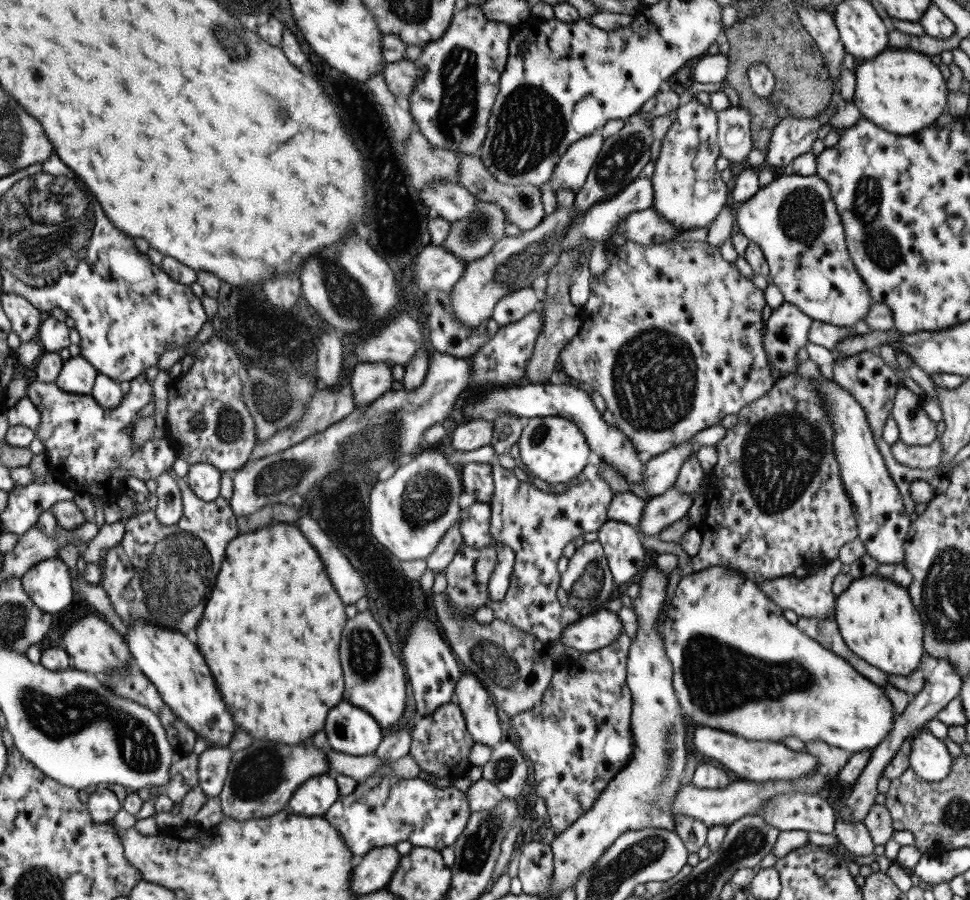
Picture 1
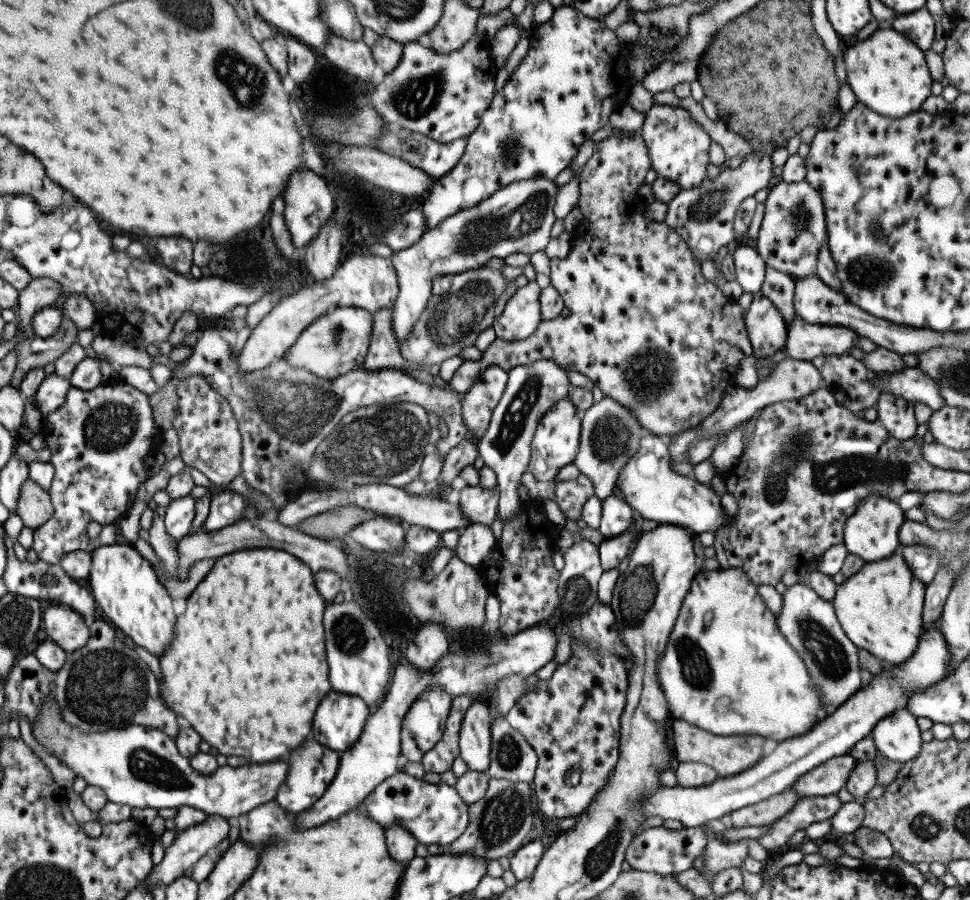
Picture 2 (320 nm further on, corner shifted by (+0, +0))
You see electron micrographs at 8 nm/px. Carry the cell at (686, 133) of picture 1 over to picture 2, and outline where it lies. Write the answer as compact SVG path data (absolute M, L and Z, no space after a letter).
M653 104L644 113L639 134L646 146L650 168L657 176L675 182L679 190L699 188L705 178L705 167L709 163L708 148L711 140L699 123L689 117L689 113L683 108Z

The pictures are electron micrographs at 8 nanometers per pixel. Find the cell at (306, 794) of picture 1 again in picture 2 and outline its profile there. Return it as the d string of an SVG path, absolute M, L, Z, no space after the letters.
M303 740L294 749L286 751L281 759L286 760L287 774L273 798L275 803L287 813L295 814L311 809L311 806L320 798L327 785L336 776L340 758L337 751L324 747L315 741Z

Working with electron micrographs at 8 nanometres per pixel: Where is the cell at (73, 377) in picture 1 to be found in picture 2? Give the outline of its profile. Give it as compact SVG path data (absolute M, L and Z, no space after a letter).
M52 372L39 383L37 390L34 392L34 399L30 400L31 406L42 416L53 412L64 403L69 387L71 386L68 378L57 376Z

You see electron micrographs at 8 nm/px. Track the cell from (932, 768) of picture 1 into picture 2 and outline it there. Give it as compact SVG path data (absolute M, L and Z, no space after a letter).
M896 710L878 720L870 730L874 748L889 760L906 763L915 758L922 743L915 719L907 710Z

